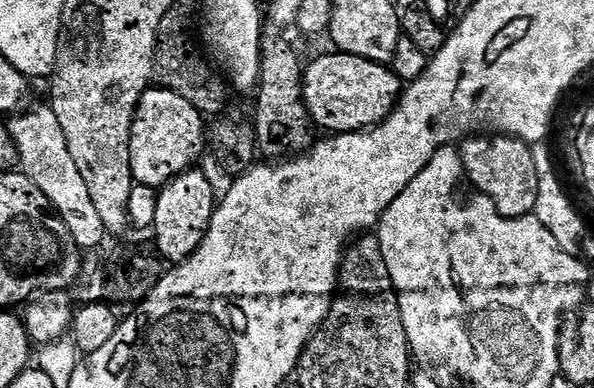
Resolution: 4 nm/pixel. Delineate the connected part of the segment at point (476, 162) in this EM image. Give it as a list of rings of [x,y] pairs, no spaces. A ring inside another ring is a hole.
[[[472,136],[463,143],[458,157],[464,161],[464,177],[475,193],[484,194],[496,205],[504,218],[526,218],[536,209],[538,200],[538,168],[534,164],[533,147],[521,138],[507,136]]]

